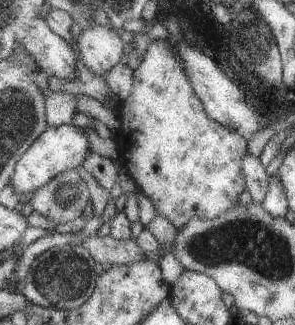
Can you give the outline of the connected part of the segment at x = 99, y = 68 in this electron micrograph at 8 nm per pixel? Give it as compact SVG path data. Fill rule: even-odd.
M90 22L77 37L78 54L92 74L101 76L119 62L124 42L111 25Z

